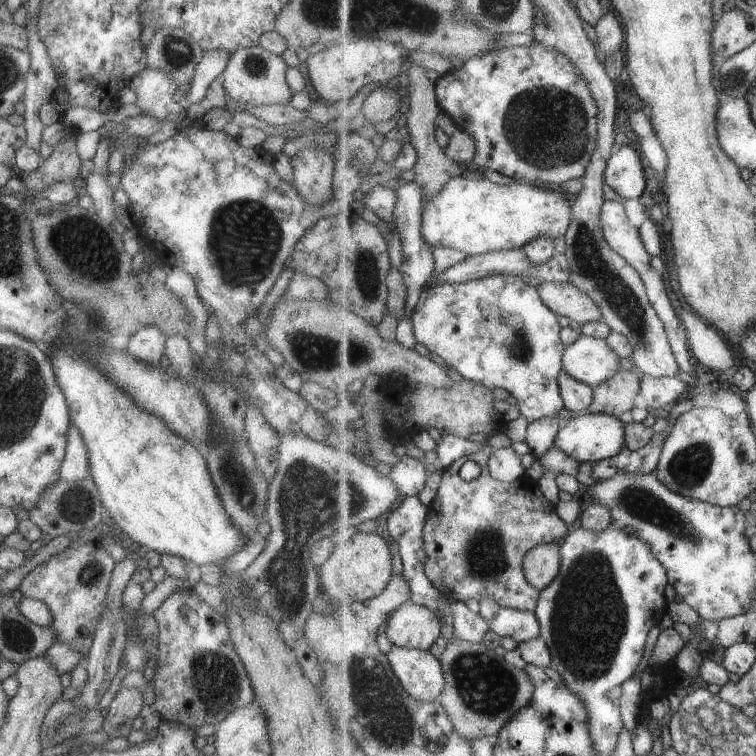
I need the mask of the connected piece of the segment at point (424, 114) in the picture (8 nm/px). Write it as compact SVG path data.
M410 62L411 66L408 70L410 76L410 99L409 105L410 113L408 114L408 128L412 142L419 150L419 161L413 168L416 178L415 184L420 184L425 191L425 204L431 198L438 196L446 184L454 177L460 176L464 170L464 166L460 166L458 161L455 161L448 156L445 151L446 148L440 144L437 130L439 127L436 125L436 120L440 116L440 112L444 110L441 108L439 96L437 95L437 81L432 81L428 78L428 69L416 66Z

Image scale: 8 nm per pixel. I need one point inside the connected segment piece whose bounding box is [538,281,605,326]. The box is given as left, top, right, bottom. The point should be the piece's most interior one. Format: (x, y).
(566, 299)

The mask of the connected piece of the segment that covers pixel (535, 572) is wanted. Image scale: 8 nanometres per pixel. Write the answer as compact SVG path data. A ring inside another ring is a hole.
M561 543L538 545L527 554L525 569L530 582L541 591L547 589L563 569Z

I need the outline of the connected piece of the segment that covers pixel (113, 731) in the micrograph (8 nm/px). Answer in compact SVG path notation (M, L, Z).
M124 688L117 692L108 707L108 713L103 720L103 729L110 739L128 736L132 728L120 728L118 725L122 720L134 720L140 715L144 706L142 693L135 688Z

